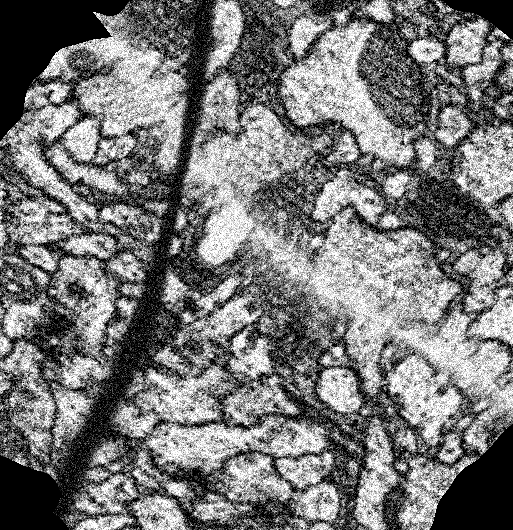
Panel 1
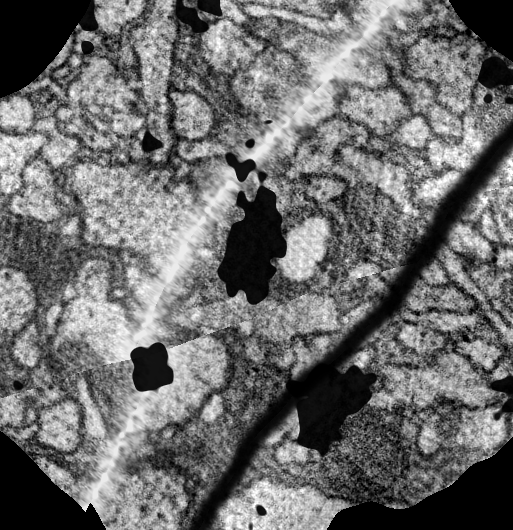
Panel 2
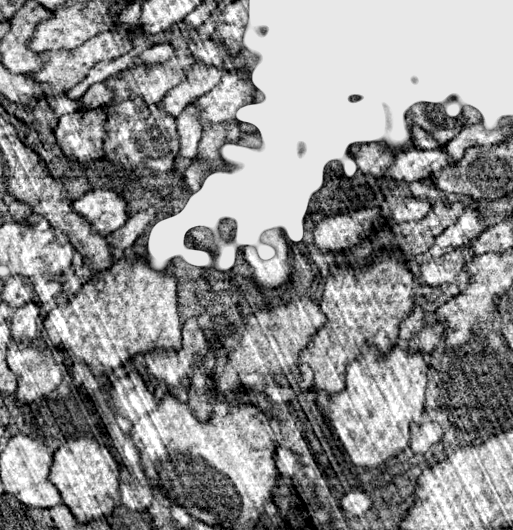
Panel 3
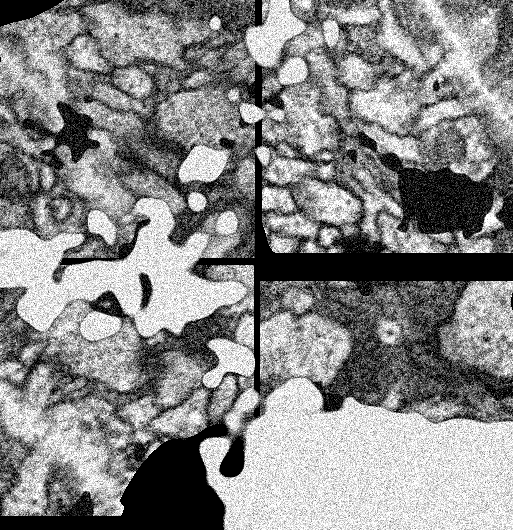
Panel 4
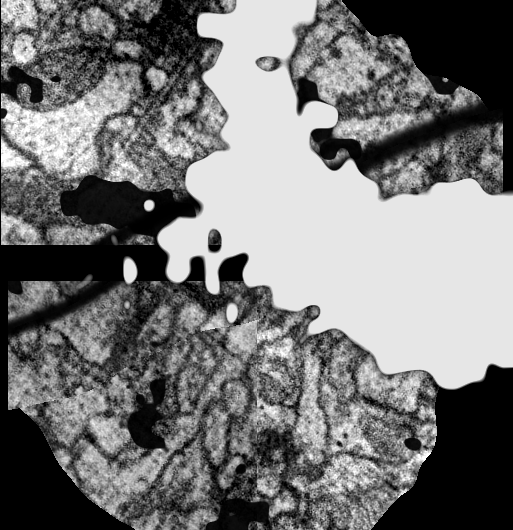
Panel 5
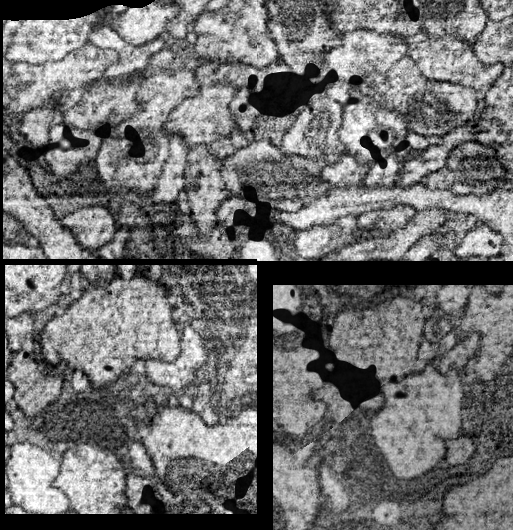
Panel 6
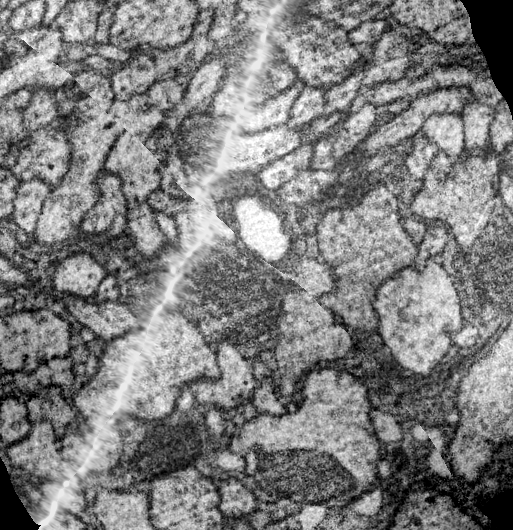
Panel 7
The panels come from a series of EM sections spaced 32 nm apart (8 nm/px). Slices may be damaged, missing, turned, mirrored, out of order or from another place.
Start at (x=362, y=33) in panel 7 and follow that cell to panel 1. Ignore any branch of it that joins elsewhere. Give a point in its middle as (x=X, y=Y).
(x=40, y=256)

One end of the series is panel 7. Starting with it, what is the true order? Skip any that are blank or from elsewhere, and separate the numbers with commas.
7, 1, 5, 6, 4, 2, 3

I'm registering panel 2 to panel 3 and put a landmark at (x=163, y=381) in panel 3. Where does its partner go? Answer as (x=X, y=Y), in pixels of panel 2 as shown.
(x=129, y=286)

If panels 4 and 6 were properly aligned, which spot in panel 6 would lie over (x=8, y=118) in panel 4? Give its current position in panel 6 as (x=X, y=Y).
(x=485, y=134)

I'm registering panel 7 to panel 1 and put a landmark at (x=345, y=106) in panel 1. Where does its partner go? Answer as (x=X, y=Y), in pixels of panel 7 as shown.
(x=302, y=421)

